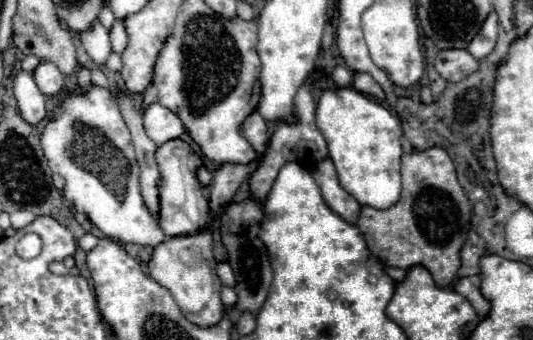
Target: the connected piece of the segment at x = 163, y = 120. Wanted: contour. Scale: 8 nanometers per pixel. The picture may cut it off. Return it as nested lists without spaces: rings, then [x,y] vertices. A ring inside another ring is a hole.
[[[159,102],[151,104],[147,108],[147,112],[143,114],[143,118],[145,118],[145,132],[157,146],[161,146],[169,140],[181,138],[185,132],[179,116],[175,116],[173,112],[163,108]]]

